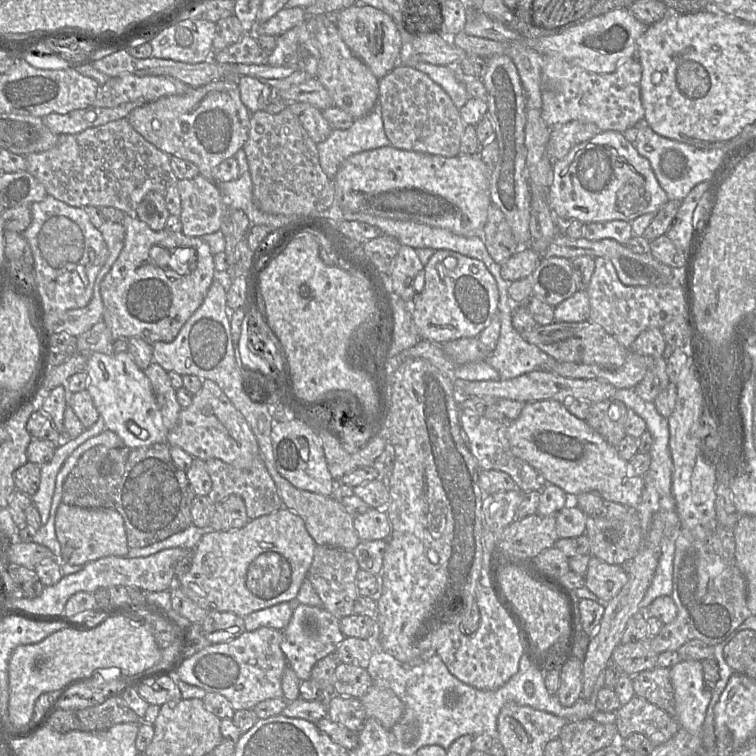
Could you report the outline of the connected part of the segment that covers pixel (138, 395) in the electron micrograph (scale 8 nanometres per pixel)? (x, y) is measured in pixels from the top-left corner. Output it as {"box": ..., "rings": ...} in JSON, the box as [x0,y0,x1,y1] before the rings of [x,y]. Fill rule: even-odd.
{"box":[85,351,168,448],"rings":[[[128,351],[93,352],[88,356],[85,371],[88,375],[86,390],[90,393],[106,430],[116,433],[125,447],[138,448],[166,442],[168,430],[162,423],[151,383]]]}

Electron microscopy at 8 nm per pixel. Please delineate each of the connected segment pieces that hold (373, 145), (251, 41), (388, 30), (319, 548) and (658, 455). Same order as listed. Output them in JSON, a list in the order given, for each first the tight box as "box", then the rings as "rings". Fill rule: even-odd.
[{"box":[316,103,390,181],"rings":[[[378,103],[368,114],[356,119],[350,127],[332,130],[330,135],[316,146],[320,166],[331,181],[335,178],[340,165],[349,156],[390,146],[384,132]]]},{"box":[210,32,270,64],"rings":[[[253,32],[245,33],[241,39],[220,50],[214,52],[210,59],[214,59],[219,63],[234,63],[234,64],[268,64],[270,53],[261,48],[257,42],[256,35]]]},{"box":[332,3,401,80],"rings":[[[356,3],[332,16],[344,43],[357,58],[367,65],[378,80],[399,64],[401,36],[388,14],[369,5]]]},{"box":[307,544,359,619],"rings":[[[316,544],[307,578],[321,599],[324,609],[338,619],[353,614],[354,603],[359,597],[356,585],[356,575],[359,570],[352,551]]]},{"box":[611,388,676,538],"rings":[[[634,388],[617,389],[611,399],[619,400],[623,402],[627,408],[633,409],[646,422],[647,430],[653,437],[653,444],[649,451],[651,464],[649,470],[642,476],[644,485],[640,503],[636,507],[641,520],[644,538],[650,527],[652,517],[658,510],[676,510],[676,502],[672,495],[673,461],[669,447],[670,432],[668,419],[658,413],[654,402],[647,402],[639,397]]]}]

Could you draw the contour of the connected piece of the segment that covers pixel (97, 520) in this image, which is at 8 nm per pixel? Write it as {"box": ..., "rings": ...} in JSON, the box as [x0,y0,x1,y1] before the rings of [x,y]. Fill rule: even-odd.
{"box":[55,502,130,565],"rings":[[[61,502],[56,513],[55,532],[61,548],[57,560],[71,565],[85,565],[108,556],[125,557],[130,549],[123,518],[115,509],[81,508]]]}

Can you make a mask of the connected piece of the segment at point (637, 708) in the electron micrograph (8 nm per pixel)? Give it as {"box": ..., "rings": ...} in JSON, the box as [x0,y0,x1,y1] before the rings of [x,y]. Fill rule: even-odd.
{"box":[615,695,680,747],"rings":[[[636,695],[615,713],[620,739],[639,733],[657,747],[671,739],[680,729],[673,716]]]}

